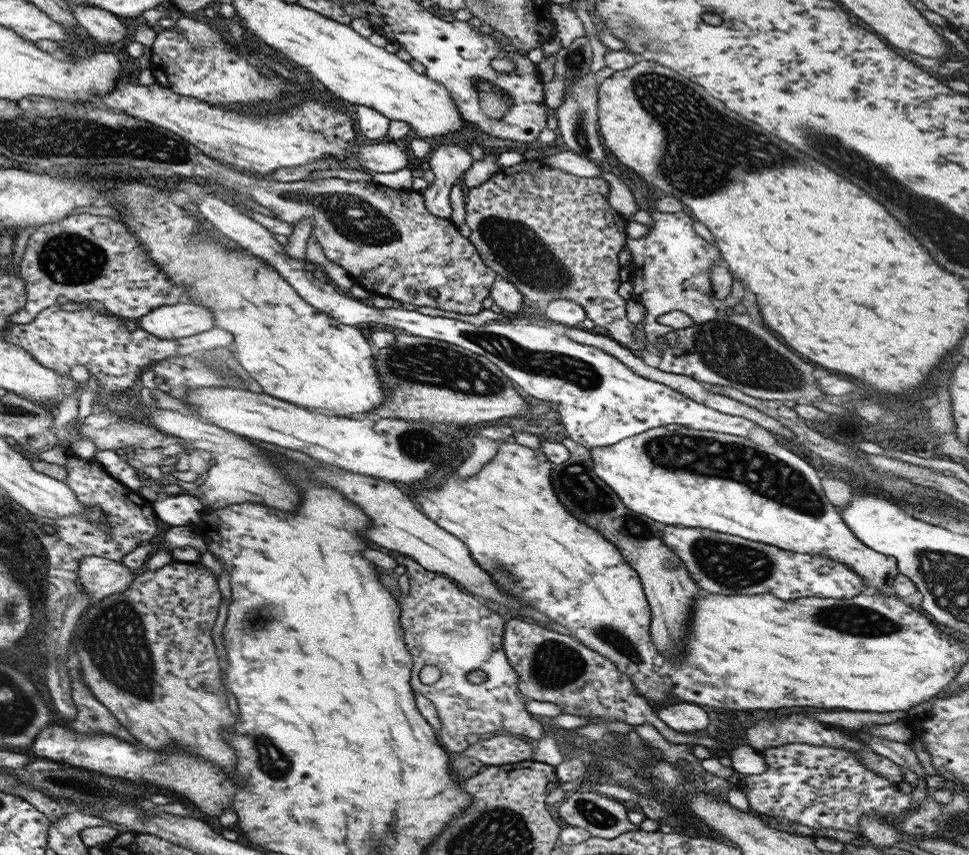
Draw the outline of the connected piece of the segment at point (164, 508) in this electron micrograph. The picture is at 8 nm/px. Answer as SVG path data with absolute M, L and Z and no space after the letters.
M185 492L162 496L150 504L156 519L169 527L188 525L194 527L205 509L197 497Z

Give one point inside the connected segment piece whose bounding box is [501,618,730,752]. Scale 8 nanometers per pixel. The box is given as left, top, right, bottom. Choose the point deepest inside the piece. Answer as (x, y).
(551, 667)

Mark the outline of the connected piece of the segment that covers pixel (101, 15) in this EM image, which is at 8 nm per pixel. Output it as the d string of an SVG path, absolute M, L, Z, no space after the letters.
M75 6L73 16L78 26L84 28L85 34L95 39L99 44L113 43L124 40L127 36L127 27L113 14L91 8L91 6Z

